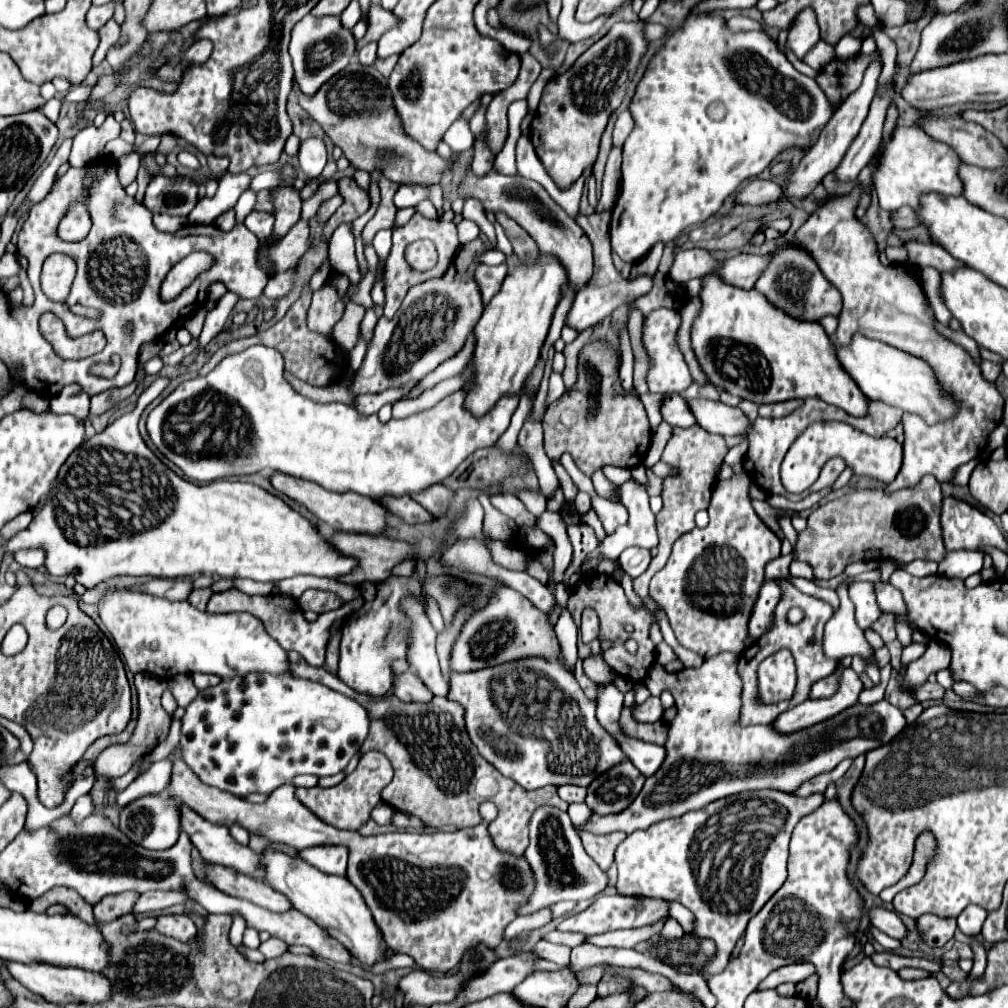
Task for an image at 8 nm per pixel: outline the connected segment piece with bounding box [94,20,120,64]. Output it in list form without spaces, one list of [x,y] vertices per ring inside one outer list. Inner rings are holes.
[[[110,20],[110,22],[106,22],[98,32],[100,32],[100,46],[98,46],[96,54],[94,54],[96,64],[100,64],[100,62],[106,58],[108,48],[118,40],[118,36],[120,36],[120,26],[118,26],[114,20]]]

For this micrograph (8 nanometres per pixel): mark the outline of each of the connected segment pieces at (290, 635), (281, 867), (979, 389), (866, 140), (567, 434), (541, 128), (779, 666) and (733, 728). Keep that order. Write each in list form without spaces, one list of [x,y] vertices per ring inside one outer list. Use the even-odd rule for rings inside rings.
[[[226,590],[226,592],[218,592],[210,598],[208,602],[208,612],[214,614],[224,614],[224,612],[248,612],[256,618],[260,618],[264,622],[264,628],[268,630],[268,634],[286,650],[296,650],[310,666],[324,666],[324,656],[326,656],[326,644],[330,638],[330,626],[336,618],[346,618],[352,612],[356,612],[360,606],[364,604],[362,598],[352,600],[350,604],[344,604],[338,610],[332,612],[324,612],[318,616],[316,622],[308,622],[304,618],[304,612],[300,610],[300,606],[296,606],[296,600],[284,594],[270,594],[270,596],[248,596],[240,590]]]
[[[264,848],[262,854],[260,854],[260,862],[264,866],[264,880],[268,886],[276,888],[280,894],[284,894],[292,908],[296,908],[298,912],[302,912],[304,916],[312,918],[316,924],[320,924],[320,928],[324,928],[330,936],[334,936],[340,944],[344,944],[344,948],[350,952],[350,954],[356,954],[356,958],[364,964],[374,964],[374,962],[380,962],[386,958],[386,942],[372,918],[372,912],[370,908],[366,906],[362,894],[352,886],[352,882],[348,882],[346,876],[332,876],[332,874],[324,874],[320,870],[316,870],[314,866],[308,866],[308,862],[304,862],[302,858],[298,856],[286,856],[282,852],[276,852],[272,848]]]
[[[854,188],[848,196],[830,200],[826,206],[814,212],[794,234],[790,234],[786,242],[808,250],[808,254],[816,258],[816,264],[820,266],[824,278],[828,278],[828,282],[832,282],[832,286],[840,290],[844,306],[838,316],[836,342],[848,344],[854,332],[862,332],[872,340],[880,340],[912,356],[924,358],[924,362],[932,366],[936,380],[960,404],[954,418],[938,424],[926,424],[924,418],[920,418],[920,414],[902,416],[904,424],[902,468],[900,474],[894,478],[894,482],[886,486],[886,490],[894,492],[900,488],[912,488],[926,474],[936,476],[940,482],[948,482],[954,478],[958,466],[978,458],[984,452],[990,432],[1002,420],[1004,398],[1000,396],[1000,392],[992,382],[986,382],[982,378],[978,364],[974,364],[974,360],[962,346],[946,340],[934,330],[932,310],[926,306],[920,282],[912,274],[908,274],[904,266],[884,268],[880,264],[870,230],[864,224],[860,224],[854,216],[860,192],[864,192],[864,188]],[[860,318],[870,318],[870,322],[866,320],[862,324]],[[874,318],[884,318],[884,324],[874,326],[876,324]]]
[[[886,88],[882,96],[876,96],[874,102],[870,104],[870,112],[860,128],[860,134],[848,148],[842,164],[836,170],[836,176],[840,180],[850,180],[860,174],[860,170],[872,160],[872,154],[878,150],[882,142],[882,126],[888,110],[888,102],[894,94],[894,88]]]
[[[606,342],[584,346],[578,360],[578,382],[568,392],[570,408],[568,408],[568,398],[560,398],[558,402],[552,402],[542,422],[544,448],[548,452],[548,458],[558,460],[560,454],[570,452],[574,464],[588,476],[606,464],[620,468],[634,468],[644,460],[648,452],[648,440],[650,440],[648,416],[638,396],[626,394],[622,390],[618,380],[616,356],[618,354]],[[568,410],[570,410],[570,424],[564,422],[564,414],[568,418]]]
[[[642,20],[614,24],[612,30],[588,48],[568,72],[554,76],[546,84],[534,116],[530,140],[558,188],[570,188],[582,172],[596,162],[608,118],[622,104],[640,58],[646,54],[648,42],[642,38],[642,28]]]
[[[778,650],[768,656],[757,670],[760,700],[766,704],[792,698],[796,686],[796,666],[790,650]]]
[[[722,652],[704,660],[700,668],[684,668],[680,672],[666,672],[654,664],[646,678],[646,688],[652,696],[668,690],[678,710],[668,724],[664,766],[652,778],[646,778],[644,788],[626,810],[610,816],[592,814],[592,822],[576,830],[588,830],[592,834],[620,830],[632,834],[660,820],[700,810],[718,798],[746,790],[770,788],[794,794],[806,780],[834,770],[844,758],[856,758],[890,742],[906,726],[902,710],[888,702],[850,706],[812,728],[792,734],[780,734],[770,726],[740,726],[742,680],[736,670],[736,654],[732,652]]]

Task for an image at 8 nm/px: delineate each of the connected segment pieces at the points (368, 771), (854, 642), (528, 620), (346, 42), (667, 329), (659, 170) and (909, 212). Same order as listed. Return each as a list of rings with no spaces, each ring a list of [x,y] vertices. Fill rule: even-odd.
[[[370,750],[360,758],[356,770],[348,774],[340,784],[332,788],[322,788],[322,786],[296,788],[294,794],[314,816],[324,820],[326,824],[344,830],[358,830],[370,818],[372,808],[380,802],[380,790],[388,784],[388,780],[392,780],[392,766],[388,758],[378,750]]]
[[[843,583],[836,587],[840,607],[824,628],[824,652],[828,658],[842,660],[846,656],[862,656],[870,660],[874,656],[872,646],[866,642],[864,632],[856,626],[854,606],[848,596],[848,585]]]
[[[498,588],[490,594],[488,604],[462,626],[460,636],[452,646],[450,668],[456,672],[470,672],[484,666],[518,660],[522,656],[556,656],[562,662],[560,646],[554,628],[548,624],[546,612],[532,606],[530,600],[524,598],[520,592],[512,588]]]
[[[304,16],[292,30],[292,40],[290,40],[290,58],[292,58],[292,68],[294,68],[294,78],[296,84],[300,86],[300,92],[306,96],[316,94],[328,78],[336,76],[340,70],[344,70],[350,60],[356,54],[356,38],[350,28],[344,28],[340,22],[340,16]]]
[[[654,310],[652,314],[648,314],[648,318],[642,324],[642,346],[650,360],[650,368],[646,372],[648,392],[654,392],[654,394],[674,394],[676,392],[678,394],[692,384],[688,364],[684,362],[684,356],[680,354],[680,348],[676,343],[676,332],[680,323],[680,312]],[[656,312],[660,312],[660,314],[656,314]]]
[[[688,14],[680,28],[676,28],[674,32],[670,32],[666,44],[650,58],[646,72],[642,76],[642,80],[636,86],[634,98],[628,106],[632,118],[634,118],[634,128],[630,132],[630,136],[624,142],[622,148],[622,188],[620,188],[620,196],[612,208],[612,250],[628,264],[636,264],[656,242],[670,242],[676,240],[676,236],[680,232],[684,232],[688,226],[698,224],[708,220],[720,206],[722,202],[736,192],[736,188],[752,176],[758,176],[772,160],[778,152],[790,148],[790,146],[798,146],[808,150],[816,138],[820,136],[822,128],[826,126],[826,122],[832,118],[832,104],[826,100],[824,92],[820,90],[820,86],[816,82],[812,82],[812,78],[800,74],[784,56],[784,52],[776,46],[774,40],[770,40],[764,32],[730,32],[726,26],[726,20],[722,16],[712,16],[712,14]],[[712,110],[720,110],[722,118],[714,118],[710,112]]]
[[[903,206],[892,213],[890,220],[898,229],[910,229],[920,225],[915,212],[908,206]]]

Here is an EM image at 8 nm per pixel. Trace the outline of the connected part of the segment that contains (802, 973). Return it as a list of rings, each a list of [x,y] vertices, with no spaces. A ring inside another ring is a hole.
[[[808,962],[790,964],[790,966],[784,966],[784,968],[780,968],[780,970],[774,970],[774,972],[758,986],[758,990],[776,988],[776,986],[782,984],[782,982],[794,982],[794,984],[798,984],[798,982],[806,980],[806,978],[812,976],[812,974],[814,974],[814,966],[808,964]]]

